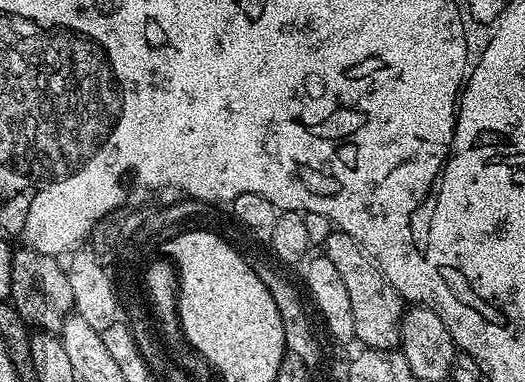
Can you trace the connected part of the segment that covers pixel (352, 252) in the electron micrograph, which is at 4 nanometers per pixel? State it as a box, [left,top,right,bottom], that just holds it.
[321,230,405,350]

